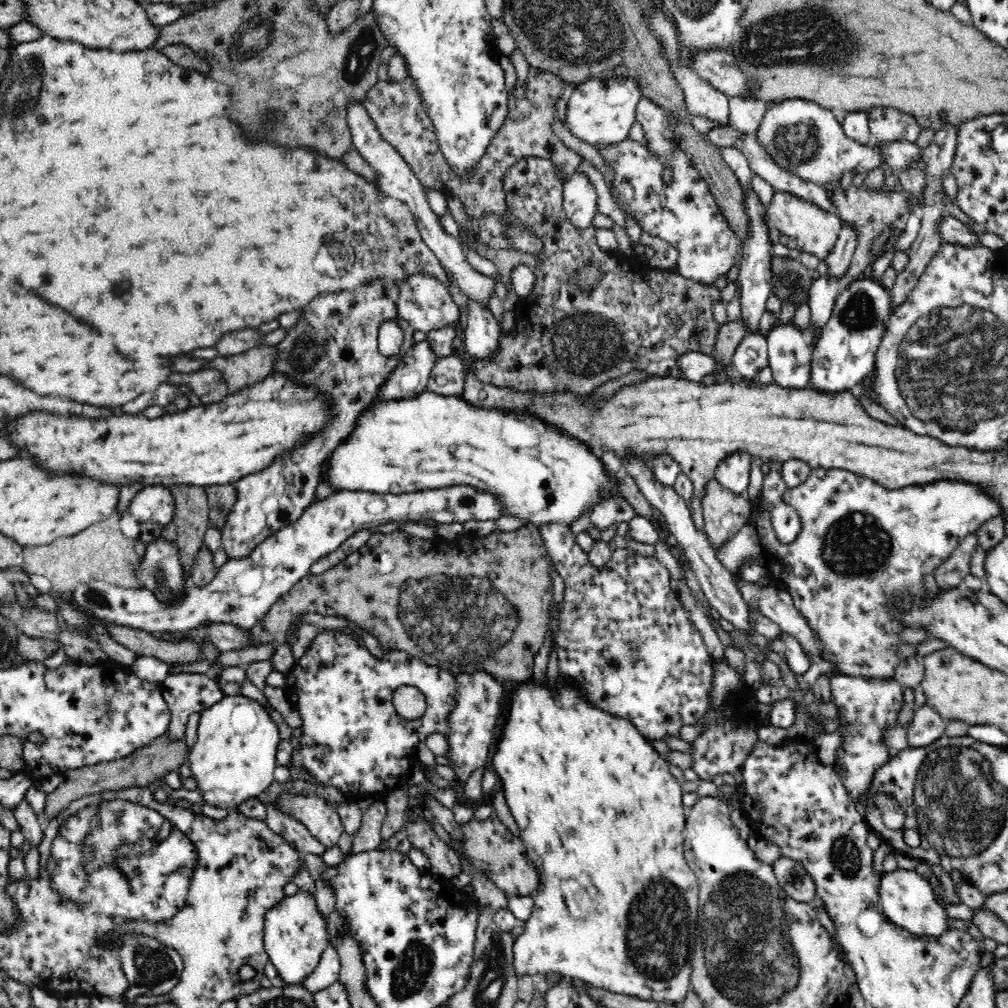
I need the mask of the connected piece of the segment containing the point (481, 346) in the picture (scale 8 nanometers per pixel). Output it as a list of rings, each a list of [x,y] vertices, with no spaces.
[[[466,298],[466,336],[464,336],[464,346],[466,352],[472,358],[484,358],[492,356],[492,352],[498,346],[498,340],[502,338],[502,326],[490,312],[490,304],[480,304],[476,298]]]

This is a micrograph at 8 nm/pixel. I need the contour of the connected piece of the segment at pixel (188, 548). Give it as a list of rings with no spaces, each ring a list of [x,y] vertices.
[[[170,486],[172,494],[174,494],[174,526],[178,528],[178,538],[176,544],[180,544],[180,552],[184,552],[184,558],[180,558],[180,564],[184,564],[186,576],[192,576],[192,562],[196,558],[196,554],[202,550],[204,546],[204,538],[206,538],[206,530],[210,528],[210,502],[208,502],[208,494],[206,488],[202,486]]]

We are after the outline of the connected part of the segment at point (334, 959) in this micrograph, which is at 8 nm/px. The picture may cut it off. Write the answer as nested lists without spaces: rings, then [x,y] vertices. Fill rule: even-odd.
[[[328,946],[328,950],[324,950],[318,966],[300,982],[300,986],[304,990],[308,990],[310,994],[316,994],[316,992],[332,986],[336,980],[340,980],[340,970],[342,970],[340,956],[334,946]]]

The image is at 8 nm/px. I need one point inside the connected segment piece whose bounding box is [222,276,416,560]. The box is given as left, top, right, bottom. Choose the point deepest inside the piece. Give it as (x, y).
(333, 351)

